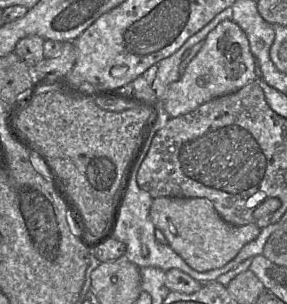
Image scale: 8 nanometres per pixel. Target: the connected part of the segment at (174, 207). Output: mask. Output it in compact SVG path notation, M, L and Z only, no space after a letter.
M202 197L153 198L150 219L155 228L165 235L169 246L198 272L207 272L225 266L246 244L255 240L261 231L255 224L234 226L225 222L211 201Z

